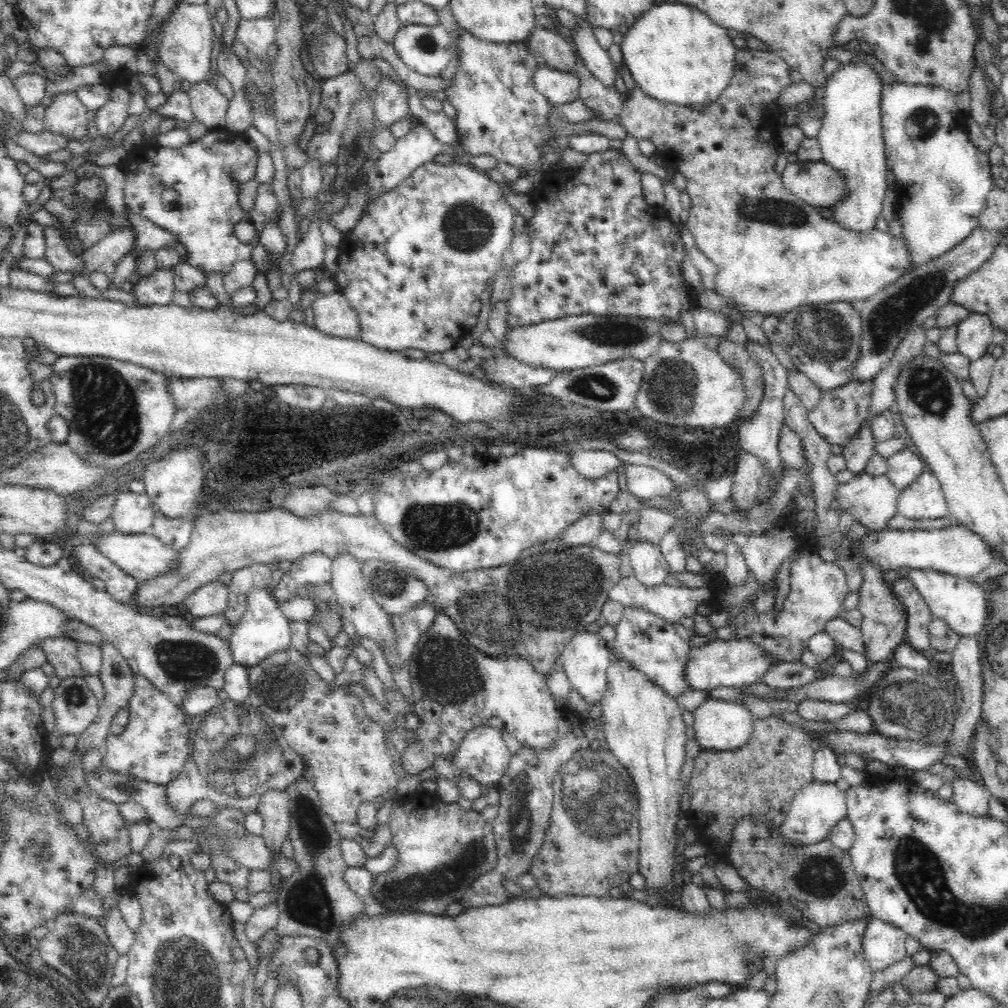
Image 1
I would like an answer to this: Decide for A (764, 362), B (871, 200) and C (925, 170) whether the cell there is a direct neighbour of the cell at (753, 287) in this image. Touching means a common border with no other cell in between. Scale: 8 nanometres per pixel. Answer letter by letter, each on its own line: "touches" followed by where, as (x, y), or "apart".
A: apart
B: touches (850, 229)
C: touches (908, 251)

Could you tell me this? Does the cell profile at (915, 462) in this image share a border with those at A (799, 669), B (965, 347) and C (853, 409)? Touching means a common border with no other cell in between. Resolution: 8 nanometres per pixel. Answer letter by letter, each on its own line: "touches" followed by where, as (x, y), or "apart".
A: apart
B: apart
C: apart

